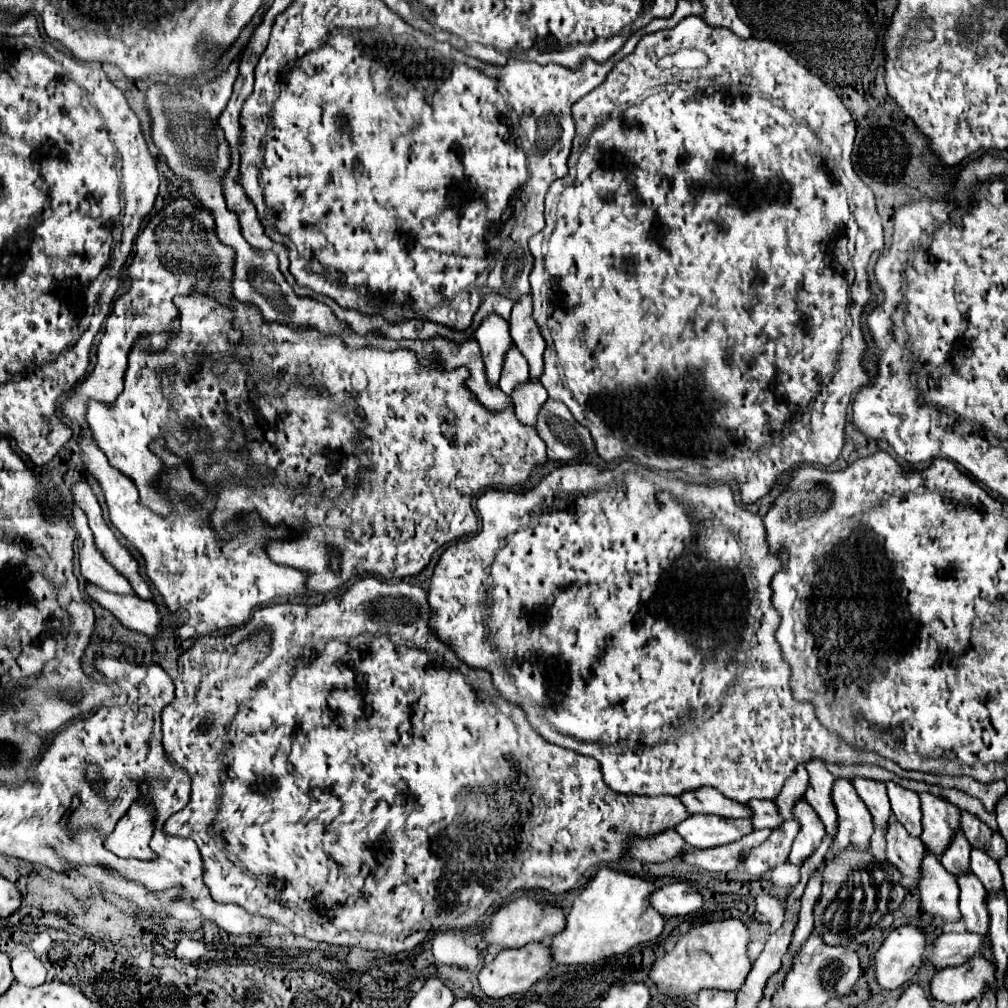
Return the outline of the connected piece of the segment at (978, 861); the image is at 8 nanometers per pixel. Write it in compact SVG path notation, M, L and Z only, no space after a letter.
M972 849L970 871L982 881L986 891L1002 891L1002 875L1000 875L998 863L994 859L988 859L984 851Z

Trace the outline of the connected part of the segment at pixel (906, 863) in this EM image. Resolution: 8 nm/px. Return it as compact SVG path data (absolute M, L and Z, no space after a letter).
M892 817L884 833L888 843L888 863L892 863L902 877L912 877L918 885L920 879L920 861L924 859L924 845L918 837L908 835L904 827Z

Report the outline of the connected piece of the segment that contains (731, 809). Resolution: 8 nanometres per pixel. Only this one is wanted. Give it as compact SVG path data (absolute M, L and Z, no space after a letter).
M702 787L698 791L688 791L688 793L680 795L680 801L688 807L690 813L736 817L736 819L752 817L752 811L748 811L748 805L736 803L734 799L726 799L724 795L720 795L720 791L716 791L712 787Z

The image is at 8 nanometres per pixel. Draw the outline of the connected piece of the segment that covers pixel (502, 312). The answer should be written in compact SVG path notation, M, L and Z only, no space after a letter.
M490 293L490 295L486 295L484 297L484 301L482 301L482 305L480 305L480 309L478 309L478 313L474 315L474 321L472 321L472 325L470 325L470 329L462 335L462 341L466 341L466 339L470 339L470 337L474 337L474 331L476 331L476 327L482 323L482 319L486 317L486 315L490 315L490 313L496 313L496 315L500 315L502 319L510 319L510 311L512 311L512 305L514 305L514 301L512 299L506 299L506 297L502 297L502 295L494 295L494 293Z

